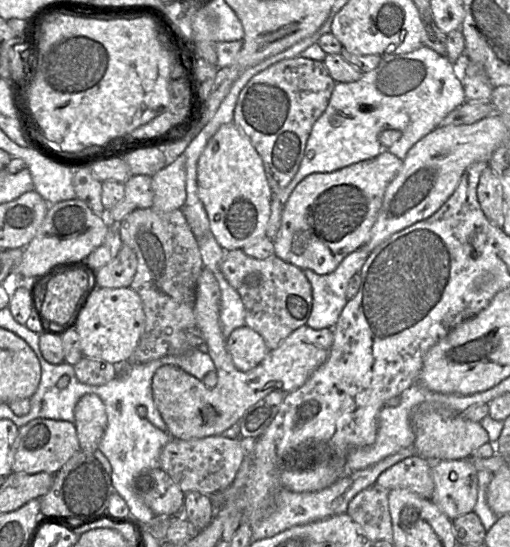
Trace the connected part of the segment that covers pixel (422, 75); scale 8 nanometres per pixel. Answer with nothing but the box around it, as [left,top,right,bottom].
[266,45,465,241]

